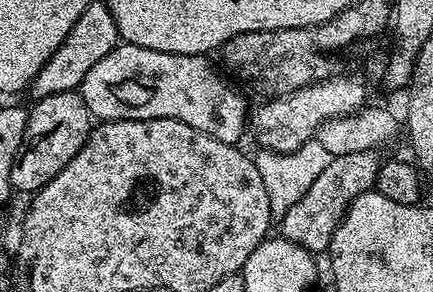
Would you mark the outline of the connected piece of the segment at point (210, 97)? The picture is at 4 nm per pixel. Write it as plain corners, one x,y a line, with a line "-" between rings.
154,53
141,57
144,58
137,63
136,73
130,74
128,81
83,90
83,99
97,122
178,119
222,143
239,142
250,121
250,105
227,81
229,78
212,66
211,56

